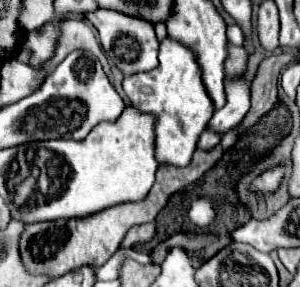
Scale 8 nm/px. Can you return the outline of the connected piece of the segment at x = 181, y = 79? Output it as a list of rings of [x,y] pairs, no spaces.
[[[169,37],[159,47],[159,65],[147,73],[135,73],[123,79],[123,91],[129,97],[129,105],[137,111],[155,115],[155,159],[159,165],[175,165],[187,167],[195,143],[207,121],[213,115],[213,103],[203,87],[199,65],[195,63],[195,55],[171,41]]]

